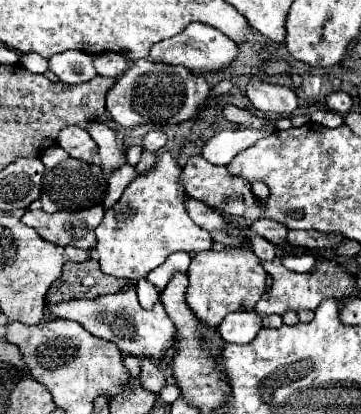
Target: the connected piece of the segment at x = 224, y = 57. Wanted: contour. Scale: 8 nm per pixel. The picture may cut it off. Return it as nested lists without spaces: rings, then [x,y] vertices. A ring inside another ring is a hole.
[[[191,23],[187,25],[187,29],[183,29],[183,33],[167,39],[167,41],[159,41],[151,47],[149,51],[149,59],[155,63],[167,63],[167,65],[183,65],[185,69],[189,69],[191,73],[215,73],[215,71],[223,71],[227,69],[235,59],[237,59],[237,45],[223,33],[219,33],[217,29],[211,29],[209,25],[199,25],[199,23]]]

